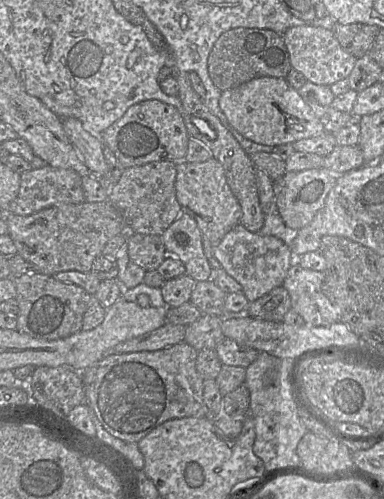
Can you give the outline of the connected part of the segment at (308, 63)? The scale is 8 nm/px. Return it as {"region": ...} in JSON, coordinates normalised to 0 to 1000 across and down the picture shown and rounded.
{"region":[[[813,48],[766,52],[745,60],[737,80],[753,106],[758,134],[818,168],[859,172],[906,156],[927,124],[927,116],[888,94],[867,62],[841,54]]]}

